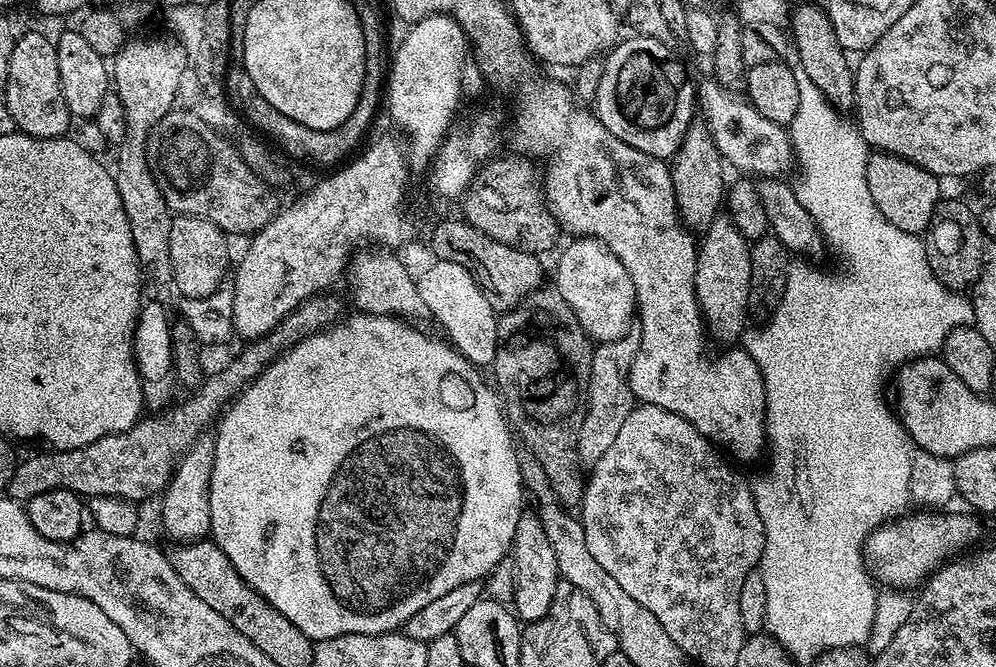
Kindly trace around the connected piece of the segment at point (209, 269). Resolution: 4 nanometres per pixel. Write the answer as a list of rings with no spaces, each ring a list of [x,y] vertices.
[[[173,215],[170,226],[170,266],[172,267],[172,284],[179,295],[181,292],[181,297],[197,300],[203,296],[209,296],[211,292],[216,291],[225,283],[224,275],[227,272],[229,275],[230,272],[230,264],[228,268],[228,240],[229,237],[225,232],[206,218]]]

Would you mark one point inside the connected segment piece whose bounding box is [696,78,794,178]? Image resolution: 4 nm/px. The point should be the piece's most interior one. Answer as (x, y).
(759, 148)

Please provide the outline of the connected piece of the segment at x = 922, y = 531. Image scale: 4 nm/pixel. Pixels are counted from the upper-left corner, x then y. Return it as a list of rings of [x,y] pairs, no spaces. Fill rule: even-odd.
[[[922,514],[926,516],[905,515],[890,525],[877,528],[868,536],[864,544],[864,559],[875,579],[881,585],[892,590],[906,590],[910,584],[919,585],[928,579],[929,575],[941,567],[953,555],[955,548],[968,544],[976,536],[976,524],[968,516],[940,516],[944,514]]]

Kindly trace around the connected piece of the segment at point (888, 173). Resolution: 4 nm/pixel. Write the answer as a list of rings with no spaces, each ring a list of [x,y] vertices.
[[[887,154],[869,155],[866,186],[870,186],[870,198],[874,198],[874,206],[882,210],[882,218],[898,230],[913,234],[927,233],[928,224],[942,200],[940,184],[938,177],[908,160]]]

